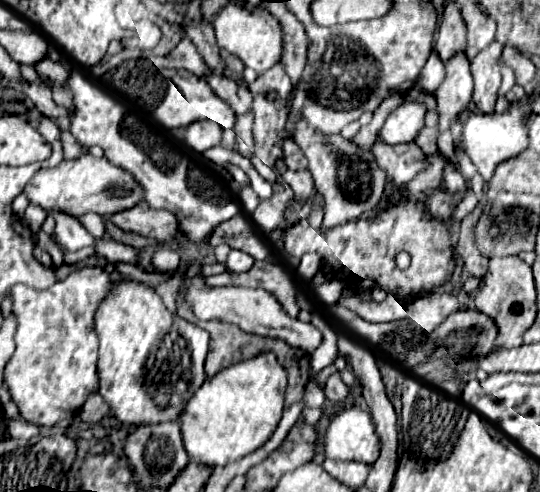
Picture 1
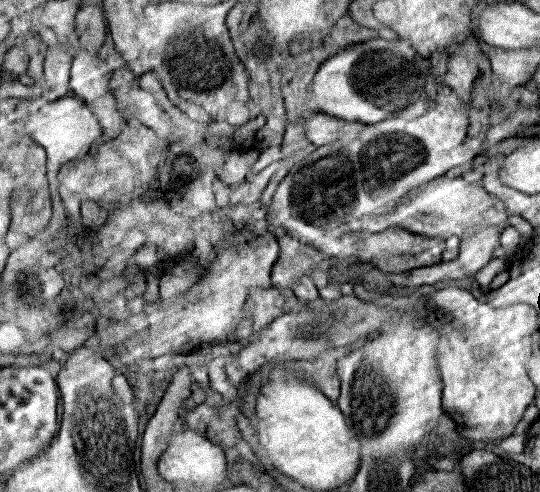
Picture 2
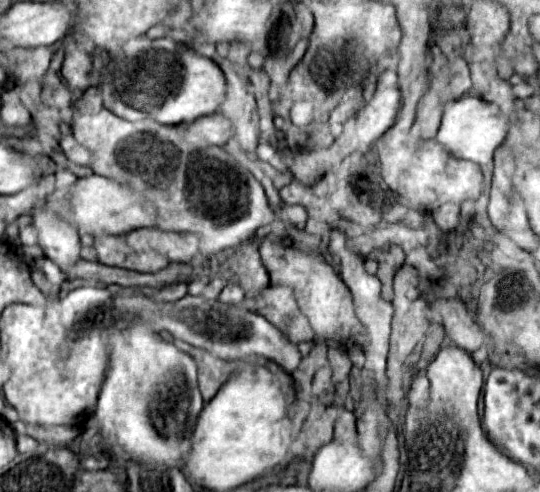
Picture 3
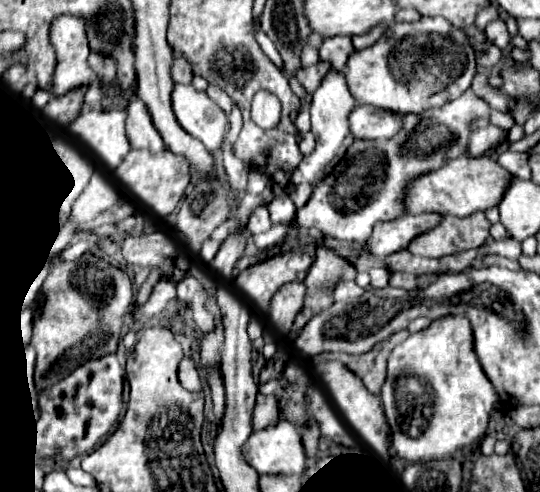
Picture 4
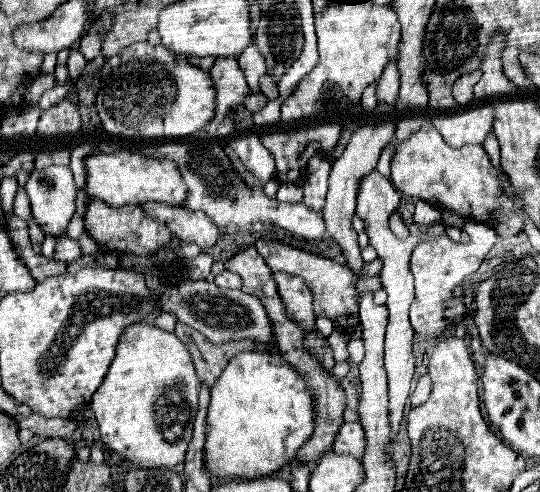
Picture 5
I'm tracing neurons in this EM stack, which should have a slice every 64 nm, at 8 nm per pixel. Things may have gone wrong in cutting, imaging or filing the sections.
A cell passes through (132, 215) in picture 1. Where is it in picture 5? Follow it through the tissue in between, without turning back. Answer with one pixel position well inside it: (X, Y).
(192, 226)

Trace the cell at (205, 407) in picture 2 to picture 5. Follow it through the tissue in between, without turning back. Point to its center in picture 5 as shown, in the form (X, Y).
(351, 440)

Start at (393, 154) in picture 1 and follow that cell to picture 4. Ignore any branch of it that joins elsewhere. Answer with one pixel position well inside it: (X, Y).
(147, 189)

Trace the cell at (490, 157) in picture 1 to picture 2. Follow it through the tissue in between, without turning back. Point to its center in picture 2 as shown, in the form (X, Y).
(63, 128)

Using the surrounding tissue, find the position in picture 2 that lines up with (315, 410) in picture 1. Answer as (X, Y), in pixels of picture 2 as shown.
(226, 432)

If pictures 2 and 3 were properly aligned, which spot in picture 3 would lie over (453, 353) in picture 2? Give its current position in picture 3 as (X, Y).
(86, 353)

